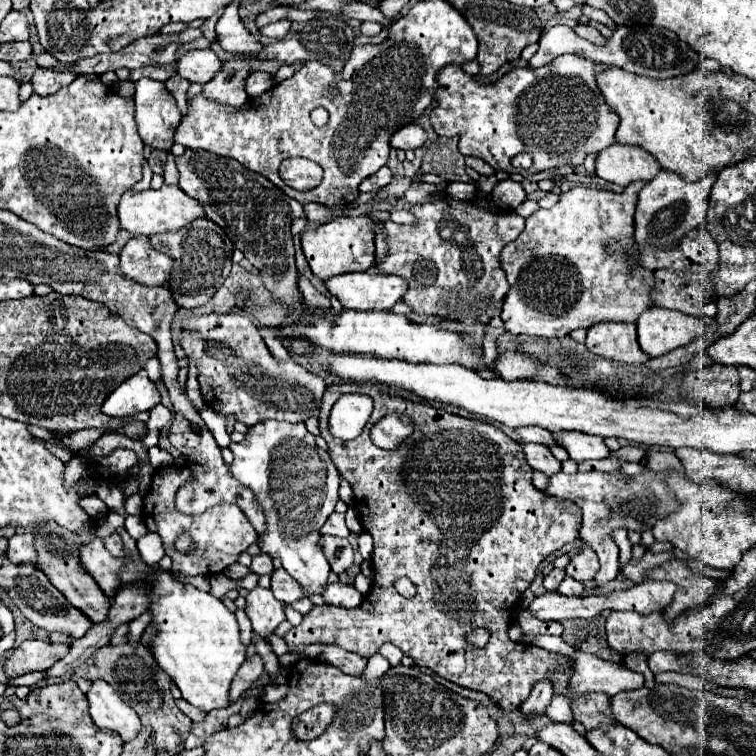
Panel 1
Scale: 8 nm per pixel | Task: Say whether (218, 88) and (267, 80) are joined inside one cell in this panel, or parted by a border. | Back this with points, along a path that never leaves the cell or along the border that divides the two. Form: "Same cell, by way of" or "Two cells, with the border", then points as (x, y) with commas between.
Two cells, with the border (250, 100), (248, 98), (247, 92), (245, 91), (245, 83), (247, 77), (252, 72)

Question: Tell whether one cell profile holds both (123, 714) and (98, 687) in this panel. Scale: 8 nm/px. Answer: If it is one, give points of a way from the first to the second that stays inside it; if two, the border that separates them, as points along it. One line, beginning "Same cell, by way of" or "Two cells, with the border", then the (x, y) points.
Same cell, by way of (108, 700)

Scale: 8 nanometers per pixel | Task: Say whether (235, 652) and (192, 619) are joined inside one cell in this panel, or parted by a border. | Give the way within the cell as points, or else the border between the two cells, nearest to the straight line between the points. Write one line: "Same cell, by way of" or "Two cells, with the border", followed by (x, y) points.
Same cell, by way of (222, 650)

